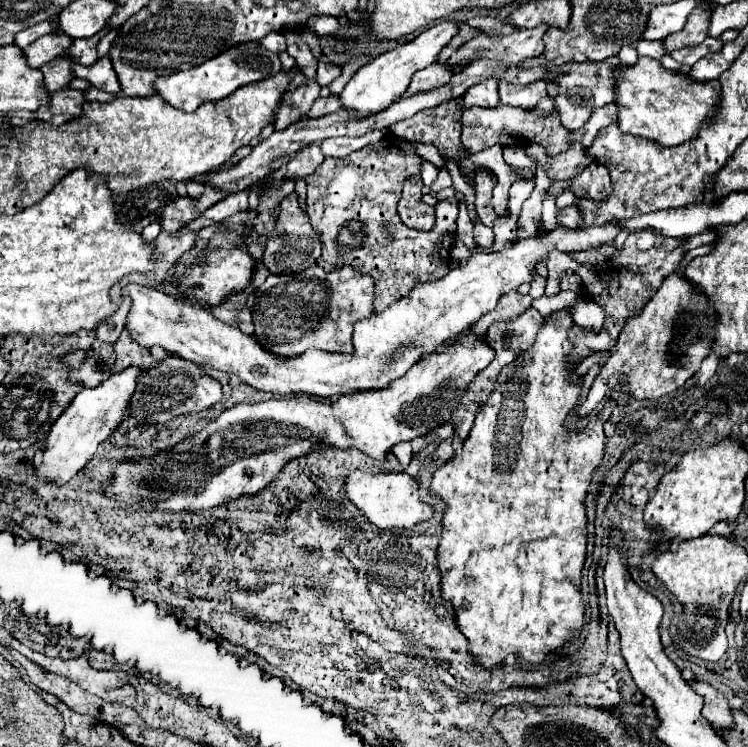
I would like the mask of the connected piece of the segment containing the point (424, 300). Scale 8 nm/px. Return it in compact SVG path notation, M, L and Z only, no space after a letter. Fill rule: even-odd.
M614 223L592 229L558 227L548 235L522 239L512 247L496 253L476 251L462 267L452 269L446 277L430 283L420 283L410 291L408 297L392 303L386 311L358 321L354 325L354 331L362 331L362 341L354 339L354 351L350 355L312 349L296 359L278 359L276 355L264 351L256 343L254 335L244 335L236 325L218 321L208 309L176 301L162 291L142 285L124 287L124 295L130 295L132 299L132 307L126 317L126 329L130 337L142 347L160 345L166 351L184 357L186 361L238 375L244 383L268 393L278 393L284 397L300 393L312 397L330 397L336 393L342 395L370 391L386 387L392 379L404 375L424 355L434 353L444 341L468 331L482 315L498 305L498 299L504 293L514 291L522 283L530 283L536 261L548 255L552 249L572 253L600 247L602 243L612 241L618 231L620 229ZM398 349L404 349L404 353L396 355Z

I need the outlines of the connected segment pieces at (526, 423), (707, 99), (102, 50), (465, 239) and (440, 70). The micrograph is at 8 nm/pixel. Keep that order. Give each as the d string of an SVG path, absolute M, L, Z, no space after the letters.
M566 309L550 315L544 321L544 331L540 331L540 335L536 337L532 351L526 351L526 355L520 355L518 359L514 359L514 363L504 367L502 373L498 375L498 381L494 383L494 389L488 397L484 409L478 413L474 427L462 445L460 455L454 455L454 459L450 463L436 469L432 483L430 483L430 493L444 499L444 503L446 503L446 511L442 517L442 539L438 545L438 569L440 569L440 577L442 577L440 579L442 599L452 607L454 623L470 643L468 645L470 655L484 669L496 669L496 667L502 667L514 659L524 661L524 663L532 663L532 665L542 663L546 655L560 651L566 643L576 639L584 627L584 601L580 595L582 567L584 567L584 559L586 559L586 535L588 535L584 503L586 503L588 485L592 481L592 473L602 463L606 437L604 437L600 419L590 419L586 429L582 429L576 435L568 435L568 431L564 429L564 419L566 419L568 411L580 399L580 379L574 381L572 367L568 367L568 351L570 351L568 331L572 325L574 325L574 321Z
M638 57L636 65L620 65L614 71L618 107L618 127L624 133L648 137L662 143L664 147L680 145L700 129L700 123L712 119L712 107L716 107L716 91L720 81L706 83L700 87L688 77L680 77L670 69L664 69L660 61L650 57Z
M120 27L111 30L107 35L105 35L99 42L97 46L98 50L98 59L103 56L108 55L110 47L112 45L112 41L118 36L120 33Z
M462 203L462 205L460 205L460 217L458 217L458 229L456 229L456 235L458 235L458 239L460 239L468 249L474 249L474 247L476 247L472 229L474 229L474 225L472 225L472 221L468 219L466 205Z
M432 63L428 69L416 71L416 75L412 77L412 83L408 85L404 97L424 93L424 91L434 91L436 87L446 85L450 77L452 77L452 71L448 71L446 63Z

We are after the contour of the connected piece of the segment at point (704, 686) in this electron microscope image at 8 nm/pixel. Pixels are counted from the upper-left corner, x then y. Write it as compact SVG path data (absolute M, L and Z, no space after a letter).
M696 681L696 685L692 685L692 689L704 699L702 715L710 721L710 725L716 731L732 729L732 711L728 707L728 699L720 691L716 691L714 687L710 687L708 683L702 683L702 681Z

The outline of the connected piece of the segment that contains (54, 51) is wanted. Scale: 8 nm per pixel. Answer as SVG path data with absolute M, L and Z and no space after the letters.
M64 33L44 35L24 49L24 57L28 63L32 63L32 67L42 67L52 59L56 59L62 51L68 51L70 45L72 39L68 39L68 35L64 37Z

